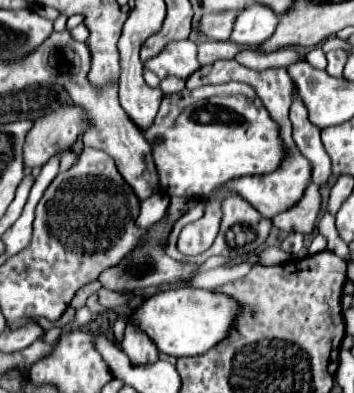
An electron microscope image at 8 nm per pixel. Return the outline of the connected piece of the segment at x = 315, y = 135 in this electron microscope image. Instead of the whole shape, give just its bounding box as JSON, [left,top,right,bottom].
[290,94,332,186]

